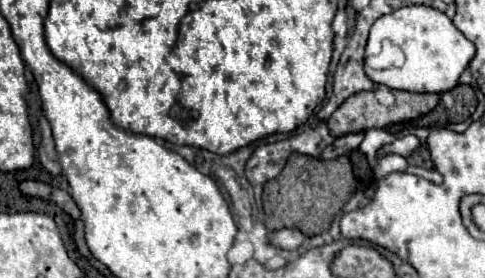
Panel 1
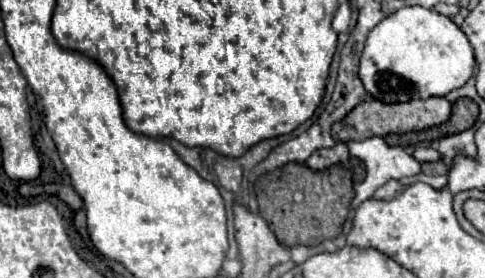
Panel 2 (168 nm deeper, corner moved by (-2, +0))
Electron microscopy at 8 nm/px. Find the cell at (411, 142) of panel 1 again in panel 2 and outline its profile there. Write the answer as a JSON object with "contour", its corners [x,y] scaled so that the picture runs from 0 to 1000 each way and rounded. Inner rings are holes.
{"contour":[[[860,525],[856,547],[852,547],[852,561],[856,561],[856,576],[864,576],[864,583],[889,583],[889,576],[905,576],[905,568],[909,568],[901,540],[893,540],[893,532],[872,532],[872,525]]]}

